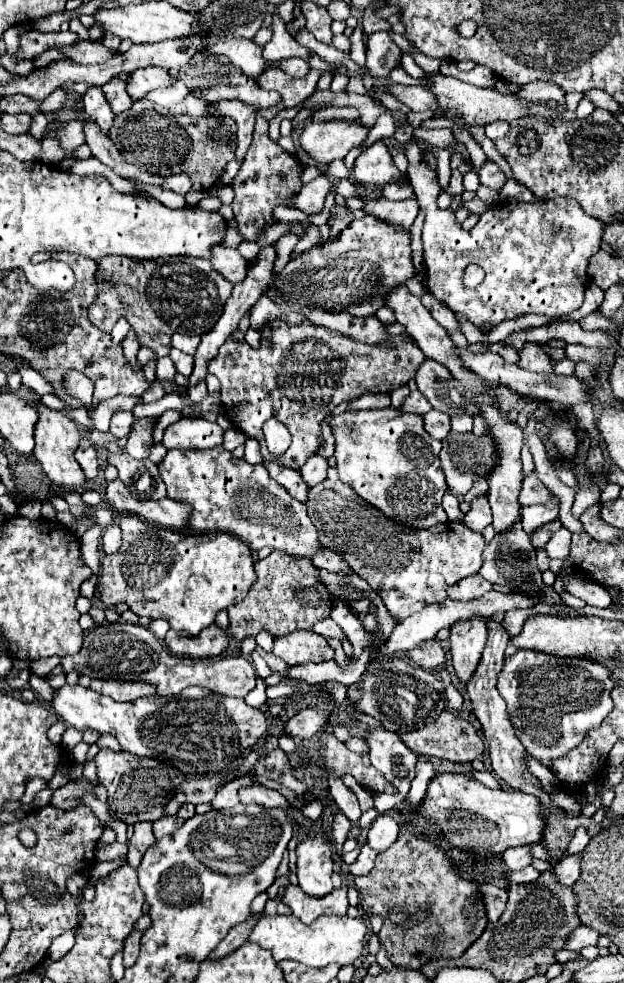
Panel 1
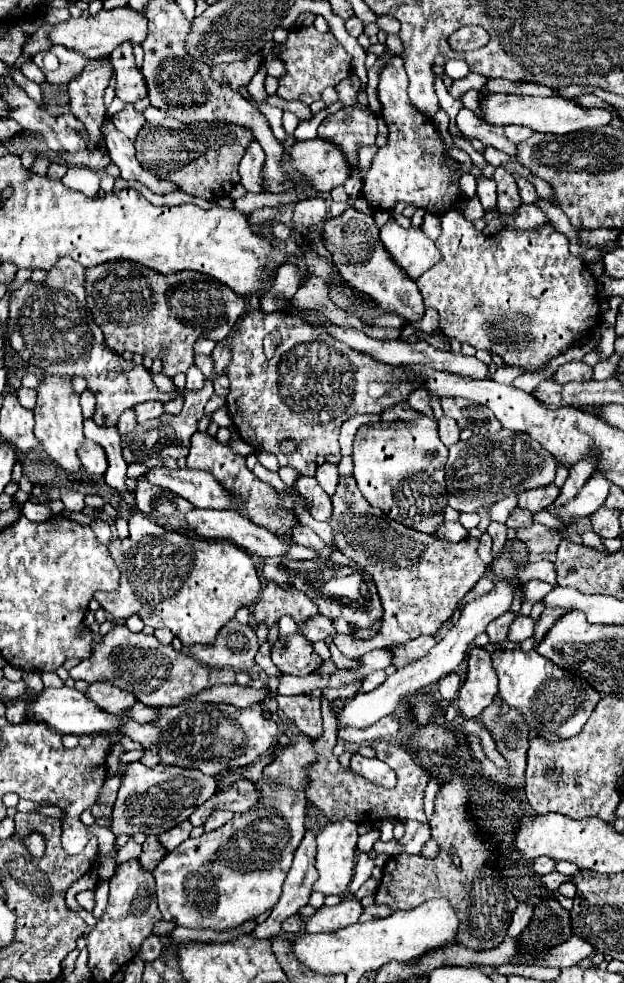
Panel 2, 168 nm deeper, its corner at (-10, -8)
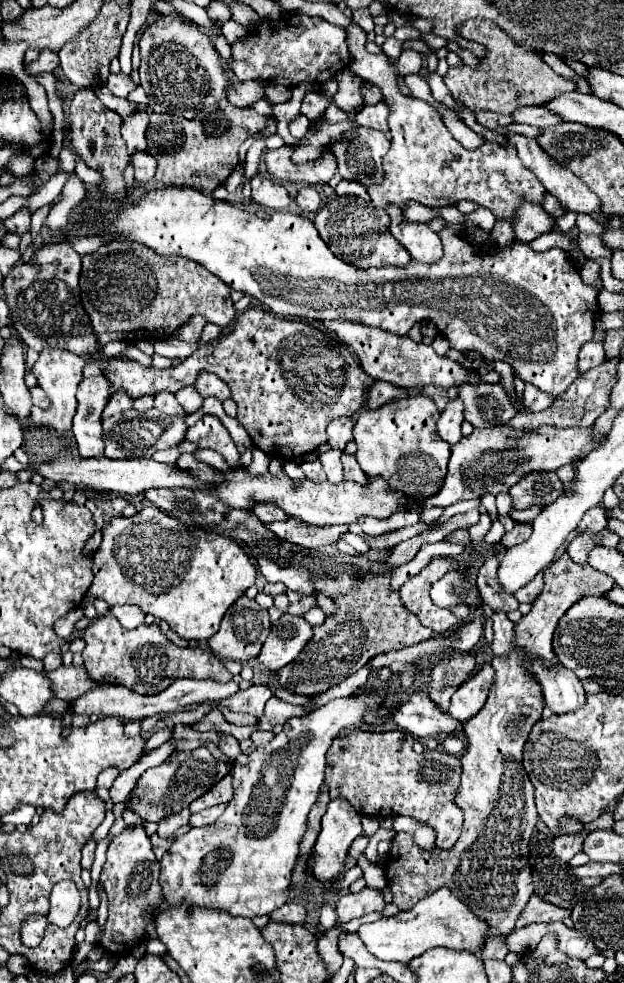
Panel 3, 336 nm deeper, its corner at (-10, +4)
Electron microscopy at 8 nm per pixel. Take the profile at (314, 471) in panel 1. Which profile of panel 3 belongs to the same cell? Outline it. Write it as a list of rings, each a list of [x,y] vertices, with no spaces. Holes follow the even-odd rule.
[[[332,449],[332,451],[328,451],[328,453],[320,453],[318,455],[318,459],[320,459],[320,463],[322,463],[322,467],[324,467],[324,473],[328,475],[328,481],[330,483],[342,483],[342,463],[340,463],[340,455],[342,455],[342,451],[338,451],[338,449]]]

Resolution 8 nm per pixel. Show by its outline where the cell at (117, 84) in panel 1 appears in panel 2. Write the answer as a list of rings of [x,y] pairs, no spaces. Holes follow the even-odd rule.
[[[126,105],[124,111],[120,111],[120,113],[116,113],[116,115],[112,117],[112,123],[114,123],[114,127],[116,127],[118,131],[122,131],[128,139],[134,141],[136,135],[138,135],[138,131],[140,131],[142,125],[146,123],[146,119],[144,119],[142,113],[134,111],[132,105]]]

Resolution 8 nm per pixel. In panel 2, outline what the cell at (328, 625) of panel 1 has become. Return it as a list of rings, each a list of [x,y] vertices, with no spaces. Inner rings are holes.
[[[314,615],[304,627],[300,627],[300,633],[312,643],[320,641],[320,639],[322,641],[330,641],[336,635],[336,631],[332,627],[332,621],[322,617],[322,615]]]

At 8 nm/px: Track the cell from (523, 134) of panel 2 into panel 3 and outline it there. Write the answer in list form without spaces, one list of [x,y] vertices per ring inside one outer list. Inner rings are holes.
[[[520,107],[516,109],[512,115],[514,123],[520,123],[520,125],[532,125],[532,127],[540,127],[540,129],[546,129],[546,127],[552,127],[552,125],[558,125],[562,119],[558,115],[552,115],[546,107]]]

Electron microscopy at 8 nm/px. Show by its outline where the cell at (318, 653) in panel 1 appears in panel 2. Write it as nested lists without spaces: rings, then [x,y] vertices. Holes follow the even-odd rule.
[[[302,633],[280,635],[272,645],[272,661],[282,673],[298,677],[310,675],[322,663],[320,655],[314,653],[312,643]]]

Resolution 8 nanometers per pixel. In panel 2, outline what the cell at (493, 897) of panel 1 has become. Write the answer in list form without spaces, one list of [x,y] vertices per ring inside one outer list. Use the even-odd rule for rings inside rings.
[[[518,903],[516,911],[512,915],[512,923],[508,927],[510,937],[518,937],[520,931],[524,931],[524,927],[528,927],[528,923],[532,921],[532,911],[534,911],[534,907],[530,903]]]

